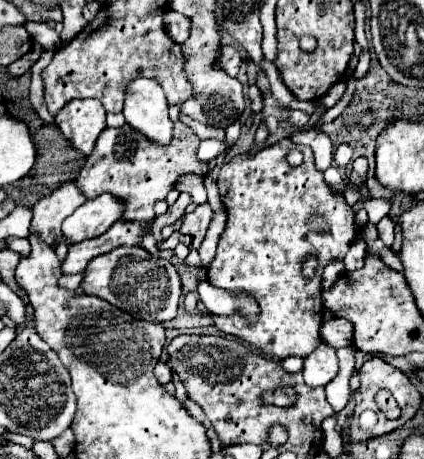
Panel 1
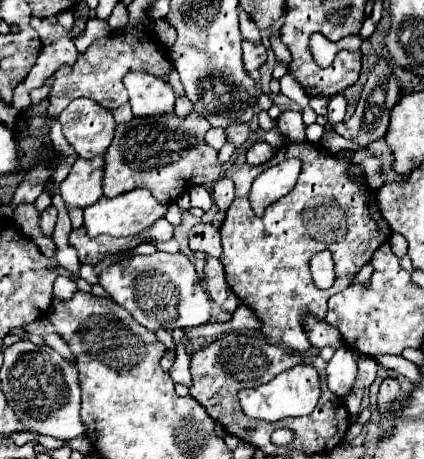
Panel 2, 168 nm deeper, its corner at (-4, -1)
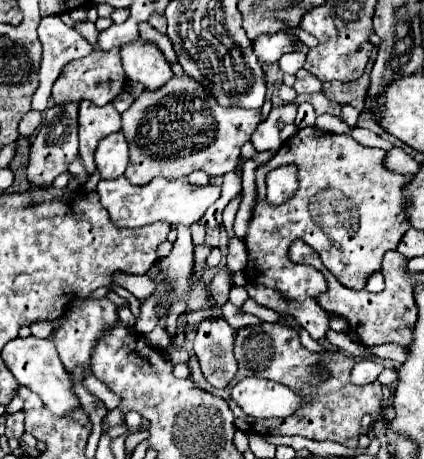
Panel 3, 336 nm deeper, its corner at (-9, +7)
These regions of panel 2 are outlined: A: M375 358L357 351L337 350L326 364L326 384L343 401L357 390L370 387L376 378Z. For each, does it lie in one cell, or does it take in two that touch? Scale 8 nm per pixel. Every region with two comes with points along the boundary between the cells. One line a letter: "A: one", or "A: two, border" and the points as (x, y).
A: two, border (353, 351), (352, 354), (356, 362), (354, 382), (340, 396)

